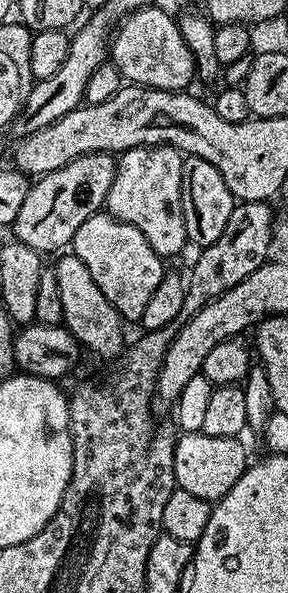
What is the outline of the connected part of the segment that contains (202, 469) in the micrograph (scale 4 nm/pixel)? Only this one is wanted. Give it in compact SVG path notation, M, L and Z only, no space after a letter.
M198 431L181 433L178 438L177 446L173 449L173 477L177 480L176 484L210 503L216 503L221 500L223 495L227 495L227 491L231 491L231 487L235 487L235 483L239 483L239 479L251 464L251 456L249 457L248 451L245 450L245 445L241 442L243 440L240 436L216 438Z

